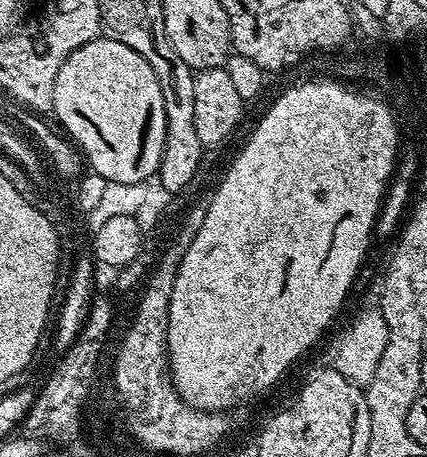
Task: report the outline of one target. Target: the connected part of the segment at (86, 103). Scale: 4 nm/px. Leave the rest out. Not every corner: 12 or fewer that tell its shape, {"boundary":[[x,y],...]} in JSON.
{"boundary":[[99,36],[54,81],[52,114],[107,183],[157,175],[164,96]]}

